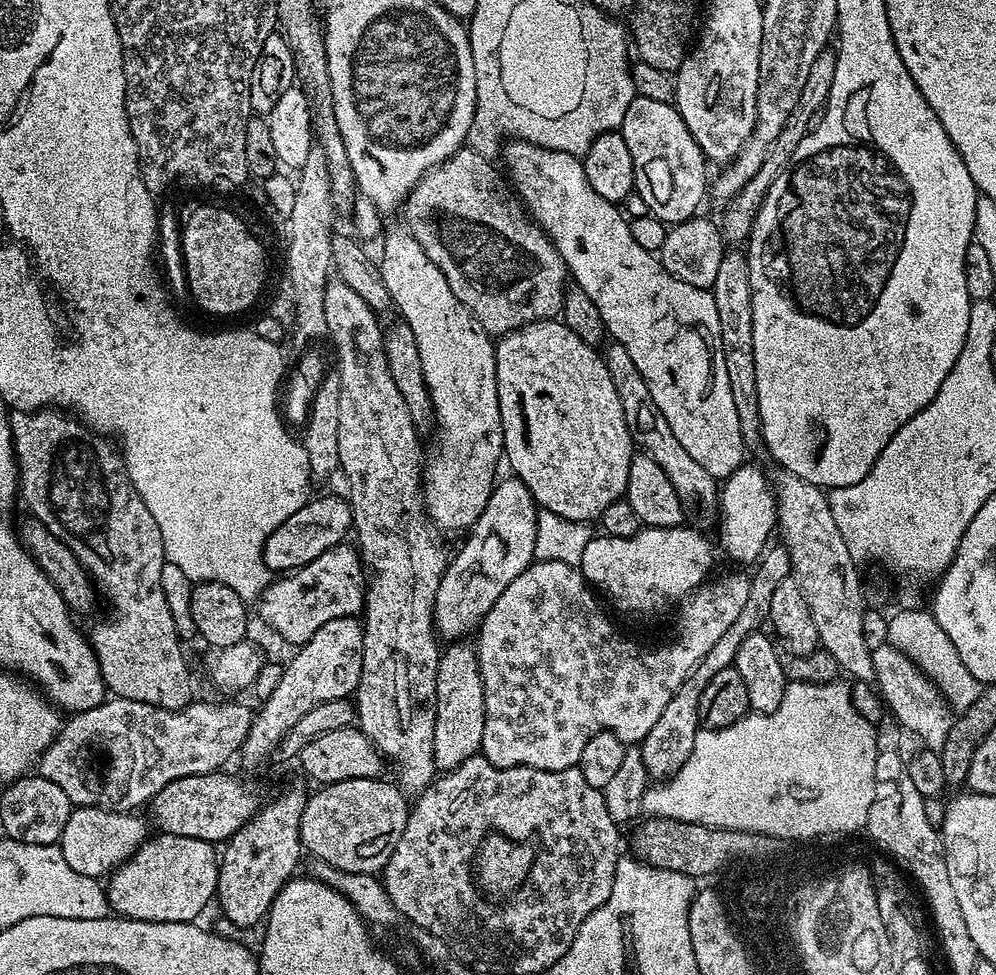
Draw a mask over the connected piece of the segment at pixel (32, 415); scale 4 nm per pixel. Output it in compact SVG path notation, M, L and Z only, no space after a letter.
M60 410L13 411L10 419L12 451L20 470L19 495L28 503L32 511L29 513L41 520L50 534L66 542L92 577L95 587L103 595L105 592L112 603L112 620L104 620L90 631L90 643L100 663L105 689L121 700L145 700L166 710L185 708L194 700L192 676L184 661L182 637L176 633L170 606L166 606L166 594L162 594L162 566L166 562L162 530L158 530L154 514L146 510L146 502L142 502L129 480L119 447L109 437L93 432L87 424Z

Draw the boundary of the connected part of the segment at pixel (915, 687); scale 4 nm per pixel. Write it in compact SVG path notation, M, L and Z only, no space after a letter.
M884 643L872 651L872 665L875 668L875 683L883 700L894 714L896 721L906 732L916 734L929 751L938 752L945 745L946 735L955 717L953 709L944 700L944 696L937 690L932 680L922 674L920 668L901 651L889 643Z

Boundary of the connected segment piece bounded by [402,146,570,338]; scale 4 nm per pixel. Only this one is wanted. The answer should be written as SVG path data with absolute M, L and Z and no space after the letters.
M465 146L458 149L449 160L442 162L437 168L431 168L412 187L412 192L402 205L402 213L404 212L404 220L408 223L405 224L406 231L416 239L418 246L422 246L422 250L426 250L426 256L430 258L430 262L434 262L438 266L438 270L442 270L442 274L446 274L446 282L450 282L450 290L454 290L454 298L458 298L458 302L462 302L468 307L470 314L476 316L477 322L487 330L489 336L499 338L508 332L513 332L515 328L523 328L524 325L532 324L536 320L550 320L559 317L564 306L564 293L570 277L562 254L558 254L550 237L545 236L540 225L528 215L524 205L520 203L520 197L516 195L511 183L506 179L505 173L499 167L496 169L492 163L493 161L489 157L483 156L474 148Z

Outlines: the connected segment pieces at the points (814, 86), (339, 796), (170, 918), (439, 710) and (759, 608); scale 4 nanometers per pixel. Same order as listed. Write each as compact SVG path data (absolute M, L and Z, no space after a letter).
M825 50L818 54L818 58L814 58L814 66L810 66L810 74L806 78L806 86L802 86L802 95L798 98L798 104L790 112L790 116L787 118L781 133L778 134L778 138L772 144L767 159L764 160L758 173L750 178L750 182L746 182L746 186L736 196L732 197L728 204L730 209L725 212L723 220L722 218L720 220L721 232L727 243L740 242L742 244L747 241L752 232L753 222L756 221L756 212L761 208L770 186L773 185L791 159L794 150L798 148L798 143L802 142L802 138L808 135L815 118L827 105L830 86L834 86L835 65L835 51Z
M350 778L342 782L334 782L317 787L316 793L308 796L302 812L300 827L300 843L303 851L308 852L321 864L329 864L350 874L383 873L390 854L394 854L394 846L398 846L398 838L402 838L402 830L406 830L406 822L410 811L410 800L399 783L392 784L385 778Z
M169 832L163 834L153 835L151 838L141 844L135 854L125 863L121 864L115 872L111 873L106 880L106 891L108 894L108 907L113 913L119 914L121 917L130 920L145 920L146 922L182 922L187 924L195 921L196 917L196 904L204 904L209 899L210 901L216 895L216 883L218 882L218 874L220 873L220 866L218 863L218 852L214 849L213 841L199 840L198 838L186 838L185 836L175 836Z
M454 642L445 647L438 662L438 694L434 718L434 762L437 769L462 766L480 752L482 732L486 726L486 694L475 647L468 642Z
M782 544L769 547L754 571L756 571L755 574L752 574L750 578L750 595L746 598L746 604L743 606L741 613L738 614L738 618L734 620L729 630L726 630L725 634L718 638L718 642L706 654L706 658L688 675L686 682L679 687L679 690L674 694L674 698L663 710L662 717L658 718L657 725L650 730L646 738L640 743L639 749L651 779L665 780L676 775L678 769L685 765L686 760L693 753L694 742L697 741L697 734L702 726L700 722L702 694L706 692L706 687L710 686L710 682L719 671L735 665L738 649L742 646L742 642L750 634L763 629L767 625L774 590L778 590L779 583L791 577L792 563L790 562L788 549Z

